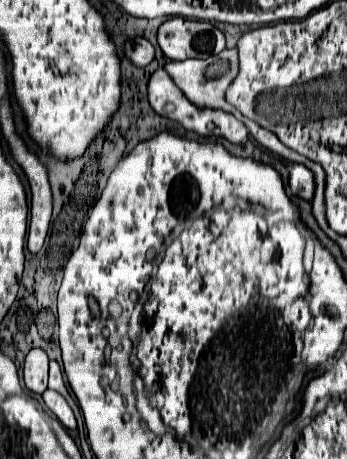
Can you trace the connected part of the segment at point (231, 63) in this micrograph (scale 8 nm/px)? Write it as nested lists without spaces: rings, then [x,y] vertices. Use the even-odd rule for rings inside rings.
[[[223,50],[219,56],[209,56],[207,60],[183,60],[183,62],[167,62],[163,66],[163,70],[171,76],[171,80],[175,82],[175,86],[187,96],[187,100],[191,100],[191,104],[195,104],[199,110],[209,108],[209,110],[223,110],[233,114],[235,108],[231,108],[231,104],[227,104],[227,100],[223,100],[223,92],[227,88],[227,84],[231,84],[231,80],[237,74],[237,50]]]

